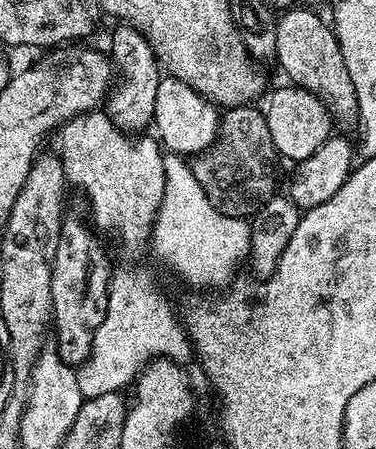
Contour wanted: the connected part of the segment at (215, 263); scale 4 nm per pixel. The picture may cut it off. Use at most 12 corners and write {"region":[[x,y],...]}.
{"region":[[182,156],[163,162],[150,248],[191,287],[218,290],[250,254]]}

